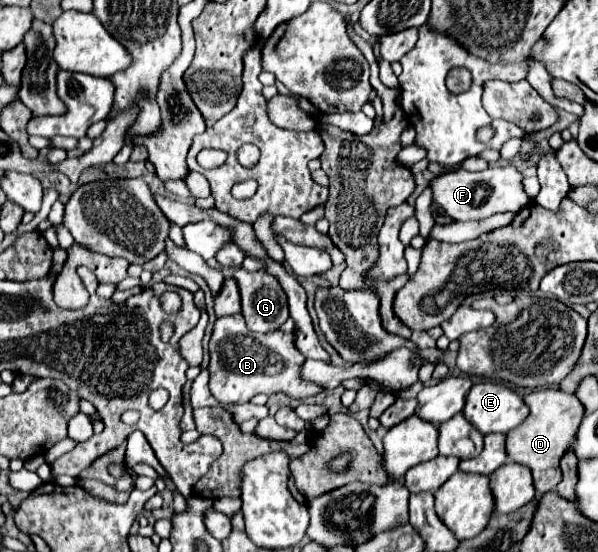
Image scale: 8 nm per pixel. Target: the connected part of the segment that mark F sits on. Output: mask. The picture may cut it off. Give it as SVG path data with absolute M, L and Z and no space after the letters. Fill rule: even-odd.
M513 165L507 167L487 167L485 171L471 173L465 169L439 175L431 181L433 199L445 209L445 213L455 221L481 221L495 213L519 213L531 203L529 195L523 191L523 173Z

